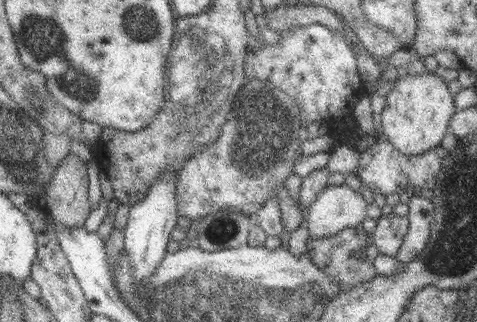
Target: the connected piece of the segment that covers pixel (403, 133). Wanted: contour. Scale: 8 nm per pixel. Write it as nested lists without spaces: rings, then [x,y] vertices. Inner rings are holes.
[[[404,72],[385,95],[386,105],[379,115],[386,139],[404,155],[420,155],[440,145],[448,133],[449,121],[457,112],[448,84],[435,72]]]

